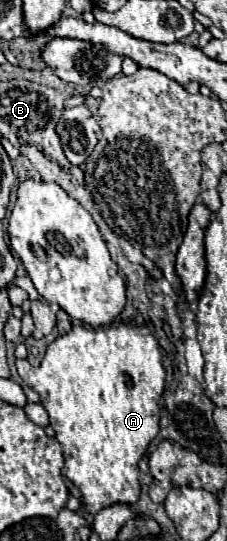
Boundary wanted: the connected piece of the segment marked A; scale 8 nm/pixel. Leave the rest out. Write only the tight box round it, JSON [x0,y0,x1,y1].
[16,323,166,515]

